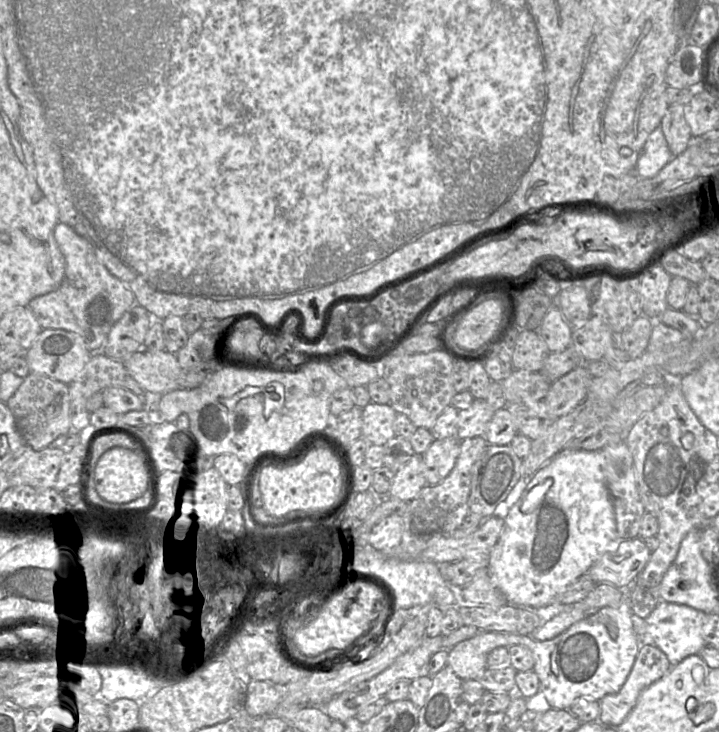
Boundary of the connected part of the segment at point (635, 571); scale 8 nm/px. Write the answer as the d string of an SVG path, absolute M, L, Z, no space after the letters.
M640 537L620 540L587 571L595 583L608 583L620 589L630 586L649 561L651 551Z

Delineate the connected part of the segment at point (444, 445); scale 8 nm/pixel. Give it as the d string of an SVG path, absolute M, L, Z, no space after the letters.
M435 439L421 456L427 485L437 485L443 481L455 466L459 453L459 439Z

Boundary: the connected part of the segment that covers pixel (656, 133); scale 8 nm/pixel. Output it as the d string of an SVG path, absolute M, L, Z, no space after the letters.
M659 126L648 137L638 159L636 172L641 178L652 178L674 157Z

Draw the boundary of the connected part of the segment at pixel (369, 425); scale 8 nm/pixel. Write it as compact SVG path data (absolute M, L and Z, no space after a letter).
M369 403L362 412L362 437L370 444L384 446L395 436L393 423L396 414L390 404Z

